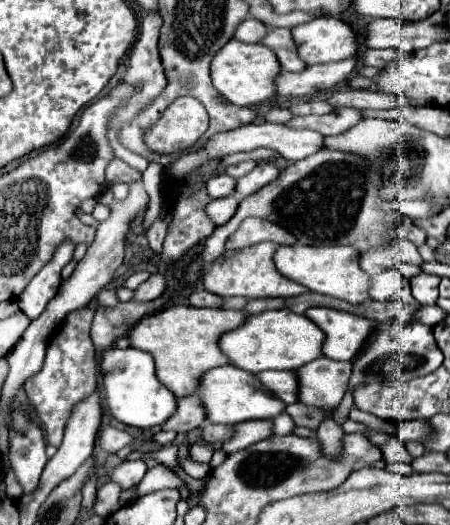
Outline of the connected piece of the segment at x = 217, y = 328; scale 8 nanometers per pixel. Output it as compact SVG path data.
M172 305L158 313L142 317L134 329L130 329L130 347L150 353L156 361L156 377L176 397L184 397L196 391L202 373L218 365L226 365L228 359L218 349L218 337L236 329L246 319L244 311L232 309L198 309L192 305Z

